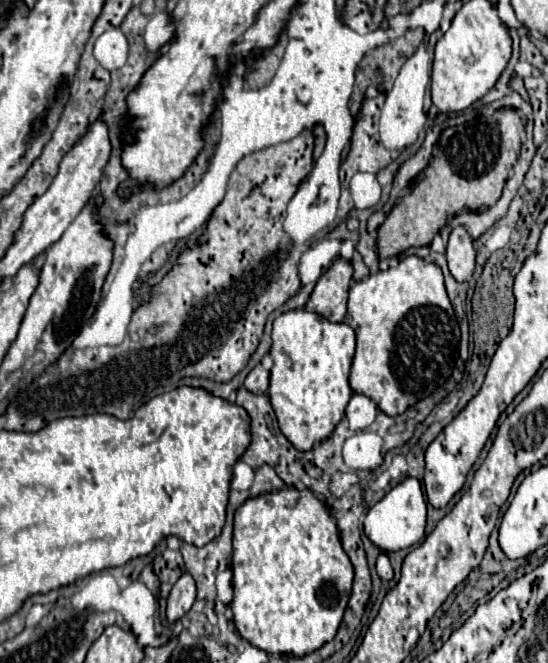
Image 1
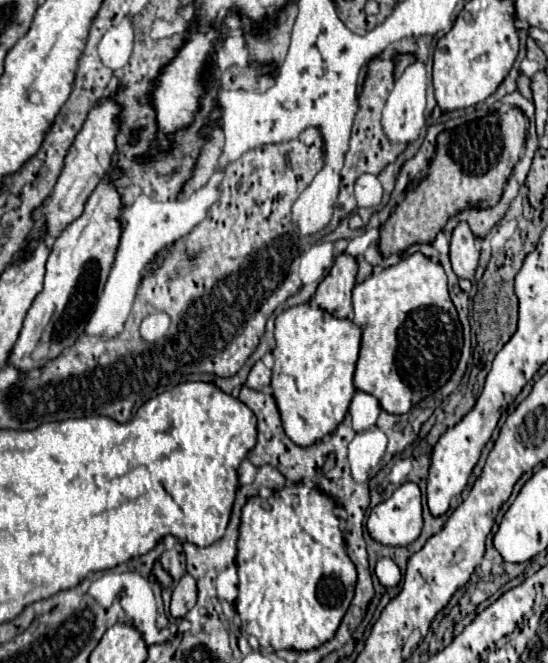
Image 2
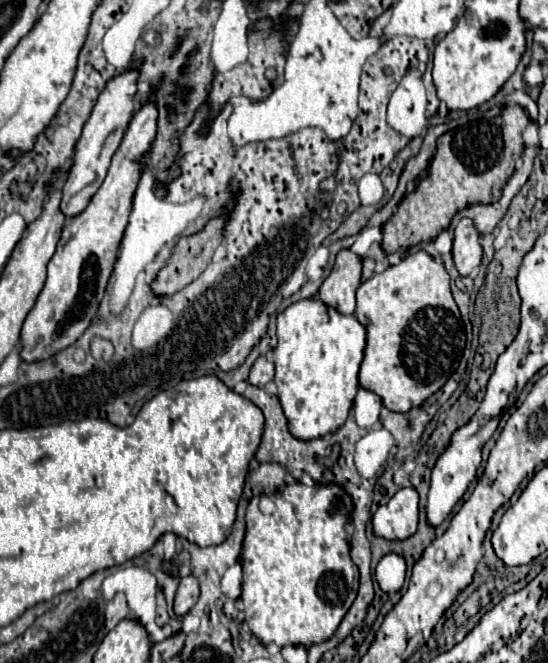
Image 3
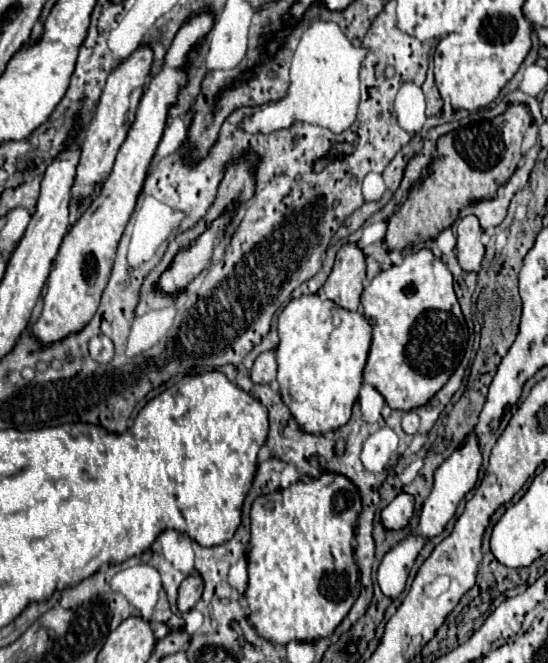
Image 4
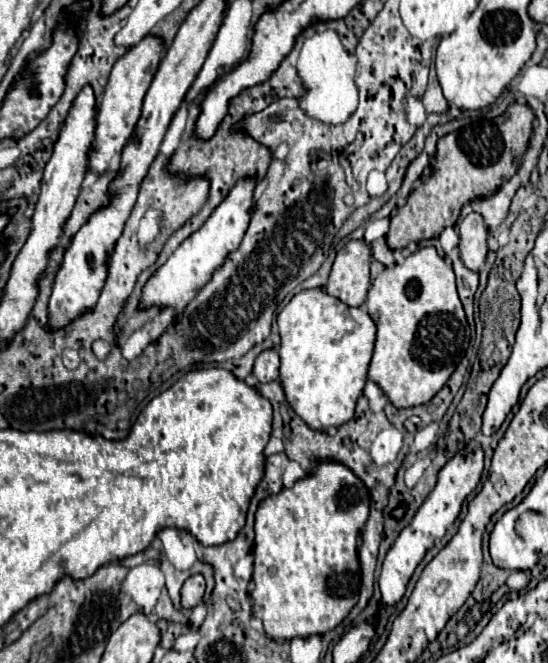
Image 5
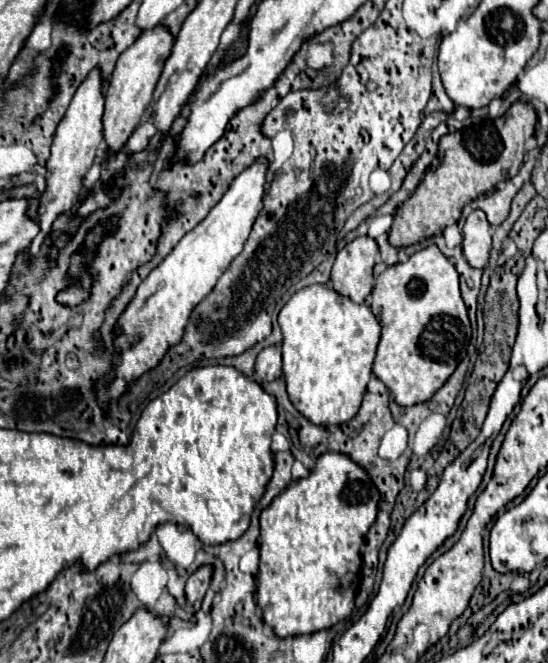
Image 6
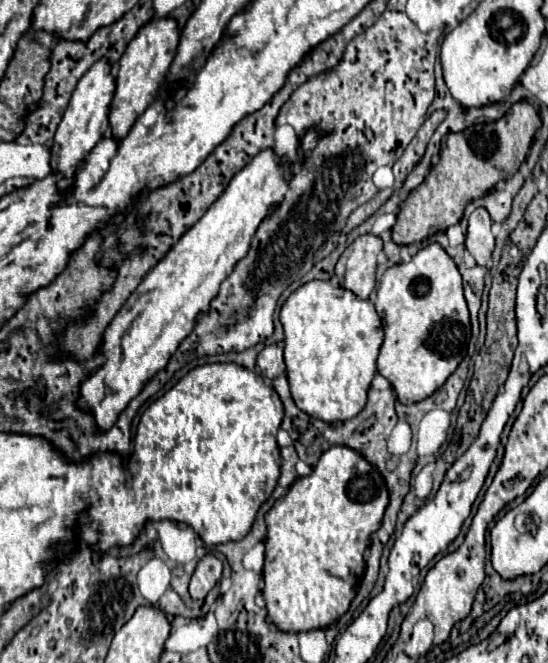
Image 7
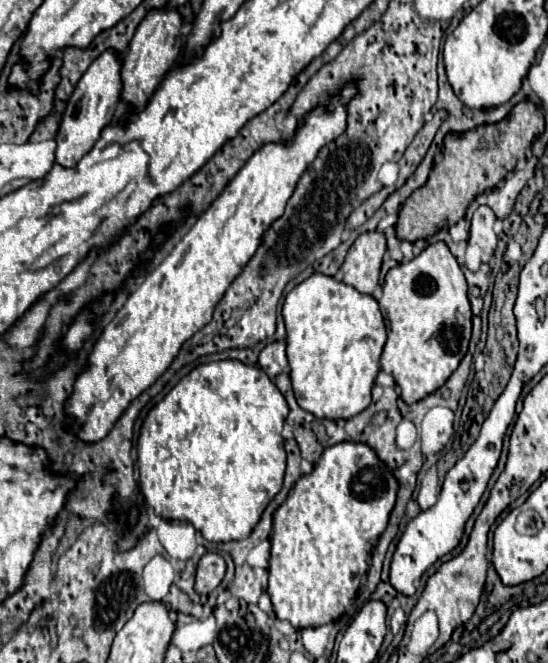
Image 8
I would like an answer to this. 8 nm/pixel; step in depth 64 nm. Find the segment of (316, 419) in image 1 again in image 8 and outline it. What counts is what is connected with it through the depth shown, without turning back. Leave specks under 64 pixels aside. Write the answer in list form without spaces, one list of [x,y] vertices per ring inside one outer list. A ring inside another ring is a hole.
[[[312,274],[284,300],[286,358],[298,406],[316,418],[352,418],[368,408],[372,384],[380,372],[386,324],[378,302],[332,276]]]

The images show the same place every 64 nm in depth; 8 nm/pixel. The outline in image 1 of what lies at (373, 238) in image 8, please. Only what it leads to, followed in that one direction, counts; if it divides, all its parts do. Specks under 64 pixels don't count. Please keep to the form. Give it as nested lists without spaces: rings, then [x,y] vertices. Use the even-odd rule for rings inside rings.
[[[336,260],[316,282],[310,304],[312,312],[324,316],[330,322],[342,322],[346,316],[348,288],[352,282],[352,266],[348,260]]]

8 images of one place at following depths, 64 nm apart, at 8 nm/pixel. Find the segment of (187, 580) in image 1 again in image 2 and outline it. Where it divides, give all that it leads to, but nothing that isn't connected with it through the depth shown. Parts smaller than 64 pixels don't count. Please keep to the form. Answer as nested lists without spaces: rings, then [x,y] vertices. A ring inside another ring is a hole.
[[[184,574],[172,590],[170,616],[184,618],[186,612],[196,604],[196,580],[190,574]]]

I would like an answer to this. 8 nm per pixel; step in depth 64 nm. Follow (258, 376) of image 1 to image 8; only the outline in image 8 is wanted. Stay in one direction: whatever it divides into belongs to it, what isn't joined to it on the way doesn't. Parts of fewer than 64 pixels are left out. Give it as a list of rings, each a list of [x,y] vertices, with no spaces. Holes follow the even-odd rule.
[[[272,342],[268,344],[258,358],[258,366],[274,380],[280,372],[288,372],[286,360],[286,342]]]

